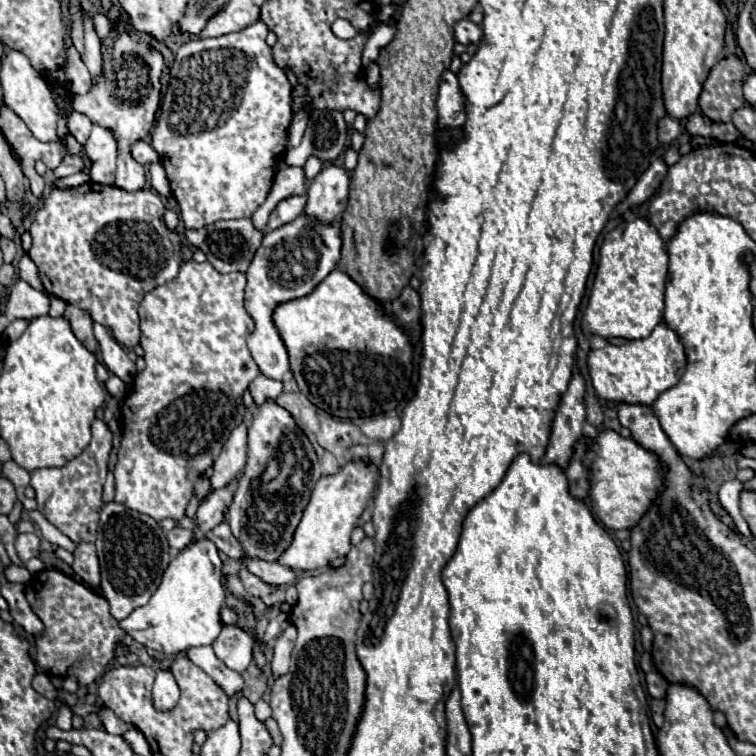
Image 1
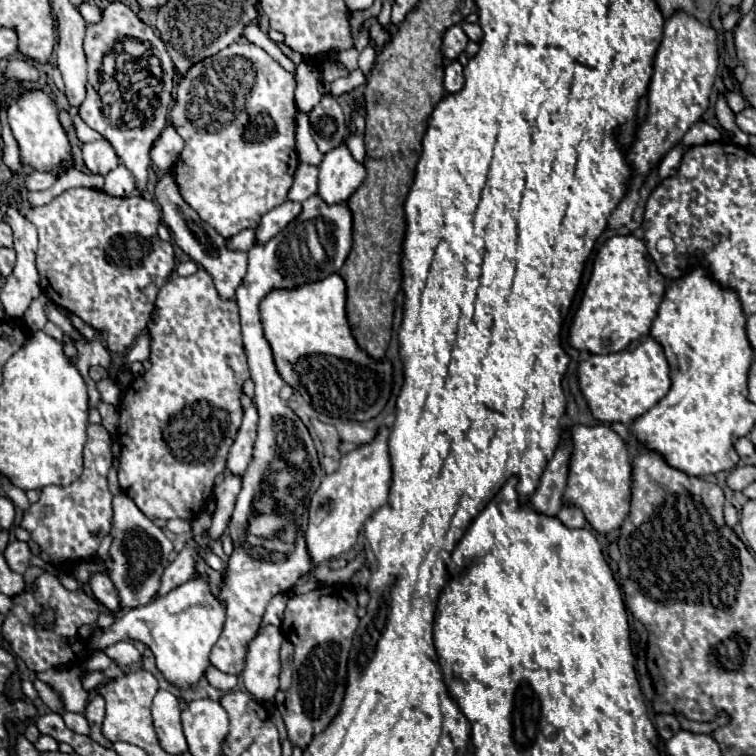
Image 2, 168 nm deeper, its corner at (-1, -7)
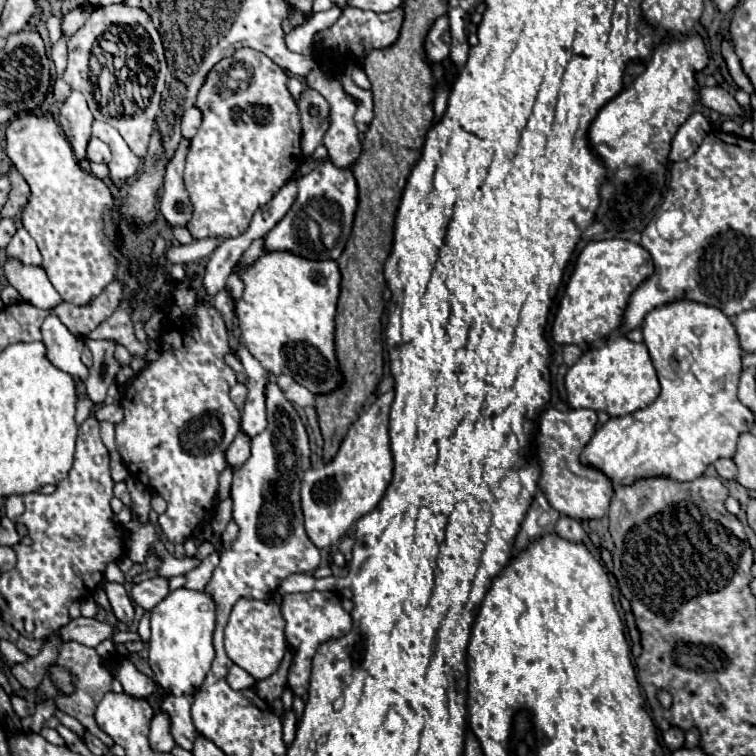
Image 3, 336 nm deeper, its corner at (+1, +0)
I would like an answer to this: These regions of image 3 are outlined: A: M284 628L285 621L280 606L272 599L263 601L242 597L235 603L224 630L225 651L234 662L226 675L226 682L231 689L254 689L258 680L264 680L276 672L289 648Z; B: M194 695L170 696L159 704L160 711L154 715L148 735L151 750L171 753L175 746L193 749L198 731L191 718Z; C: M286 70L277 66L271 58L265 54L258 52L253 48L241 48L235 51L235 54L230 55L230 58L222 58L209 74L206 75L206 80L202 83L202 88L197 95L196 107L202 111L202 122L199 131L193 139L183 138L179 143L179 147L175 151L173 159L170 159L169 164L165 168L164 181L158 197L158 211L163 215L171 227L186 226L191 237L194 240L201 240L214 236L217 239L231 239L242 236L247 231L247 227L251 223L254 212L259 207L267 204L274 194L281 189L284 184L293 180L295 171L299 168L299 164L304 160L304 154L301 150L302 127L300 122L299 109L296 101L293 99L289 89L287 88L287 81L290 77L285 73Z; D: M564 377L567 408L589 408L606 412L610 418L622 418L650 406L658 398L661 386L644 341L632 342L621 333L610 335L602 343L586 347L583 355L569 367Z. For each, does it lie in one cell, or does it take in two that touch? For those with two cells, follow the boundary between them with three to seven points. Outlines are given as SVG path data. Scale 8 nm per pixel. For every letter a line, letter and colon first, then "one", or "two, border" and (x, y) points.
A: two, border (234, 665), (239, 665), (257, 680)
B: two, border (160, 711), (167, 715), (169, 733), (176, 745)
C: two, border (190, 139), (182, 173), (183, 185), (192, 206), (187, 225)
D: one

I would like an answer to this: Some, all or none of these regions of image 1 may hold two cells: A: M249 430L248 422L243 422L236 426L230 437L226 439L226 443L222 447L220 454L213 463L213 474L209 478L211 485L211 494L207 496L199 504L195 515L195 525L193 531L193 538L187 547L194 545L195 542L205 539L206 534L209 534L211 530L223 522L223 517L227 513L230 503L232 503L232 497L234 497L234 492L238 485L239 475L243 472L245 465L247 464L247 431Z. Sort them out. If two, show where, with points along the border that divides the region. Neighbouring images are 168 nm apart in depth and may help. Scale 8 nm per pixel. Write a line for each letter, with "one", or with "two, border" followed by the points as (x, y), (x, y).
A: two, border (238, 477), (234, 477), (224, 487), (215, 488), (211, 491)

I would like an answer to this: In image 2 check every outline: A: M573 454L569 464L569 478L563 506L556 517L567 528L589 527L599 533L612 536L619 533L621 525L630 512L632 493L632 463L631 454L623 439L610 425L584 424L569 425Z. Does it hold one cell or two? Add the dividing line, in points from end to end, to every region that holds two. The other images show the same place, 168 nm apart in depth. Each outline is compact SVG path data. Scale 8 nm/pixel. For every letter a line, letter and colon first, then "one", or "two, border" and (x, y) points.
A: two, border (564, 504), (574, 504), (582, 512), (587, 526)

